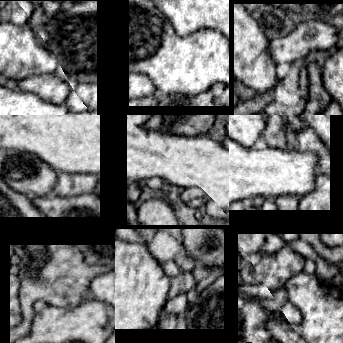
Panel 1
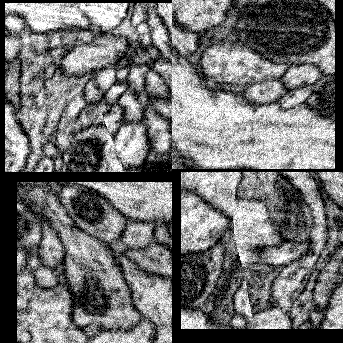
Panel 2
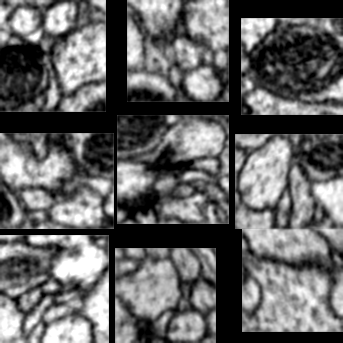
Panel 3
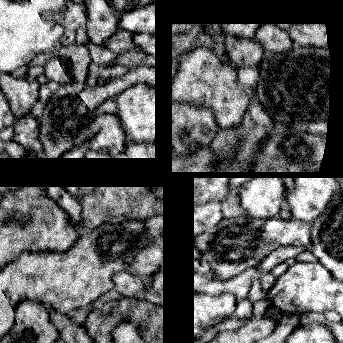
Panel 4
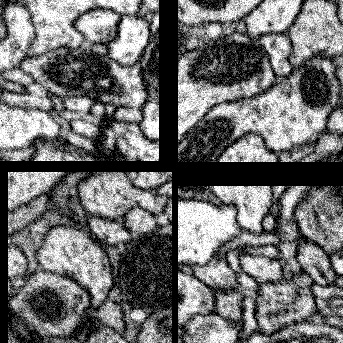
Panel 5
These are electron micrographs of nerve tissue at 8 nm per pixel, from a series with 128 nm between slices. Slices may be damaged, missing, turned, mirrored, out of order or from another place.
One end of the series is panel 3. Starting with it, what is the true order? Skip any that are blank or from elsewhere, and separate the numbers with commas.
3, 5, 4, 1, 2

